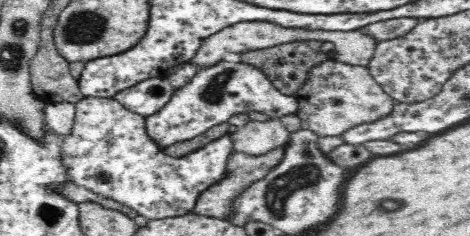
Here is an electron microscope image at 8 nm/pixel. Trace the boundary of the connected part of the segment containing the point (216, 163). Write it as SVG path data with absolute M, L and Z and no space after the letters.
M82 98L76 106L76 117L70 132L63 139L62 161L69 179L80 187L107 197L133 209L146 219L166 219L186 215L200 194L227 176L227 161L235 151L230 136L212 140L198 151L185 156L166 155L166 152L146 134L145 117L126 109L112 98Z

